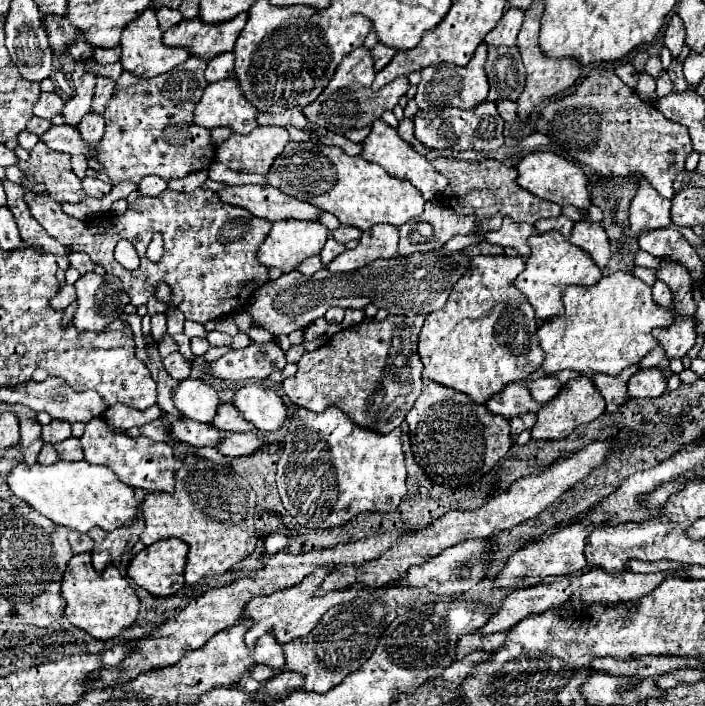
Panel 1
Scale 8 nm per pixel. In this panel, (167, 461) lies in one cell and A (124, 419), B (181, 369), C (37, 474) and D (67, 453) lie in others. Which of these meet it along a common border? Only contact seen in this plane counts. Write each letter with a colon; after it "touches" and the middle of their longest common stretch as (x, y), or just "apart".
A: touches (105, 421)
B: apart
C: touches (112, 470)
D: touches (82, 448)

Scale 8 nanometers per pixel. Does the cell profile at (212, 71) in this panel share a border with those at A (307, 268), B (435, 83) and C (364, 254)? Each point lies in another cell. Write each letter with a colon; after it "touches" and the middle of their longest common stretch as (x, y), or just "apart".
A: apart
B: apart
C: apart

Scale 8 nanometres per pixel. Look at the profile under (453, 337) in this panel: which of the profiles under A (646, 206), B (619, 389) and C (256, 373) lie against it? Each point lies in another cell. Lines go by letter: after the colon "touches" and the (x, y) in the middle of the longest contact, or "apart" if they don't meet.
A: apart
B: apart
C: apart

